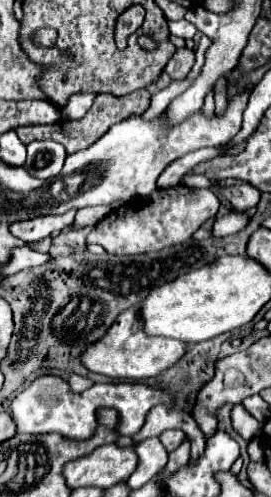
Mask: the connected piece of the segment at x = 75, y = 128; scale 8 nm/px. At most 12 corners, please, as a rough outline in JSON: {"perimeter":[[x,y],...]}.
{"perimeter":[[145,88],[115,98],[98,94],[81,120],[20,126],[25,144],[55,140],[75,154],[127,114],[147,110]]}

